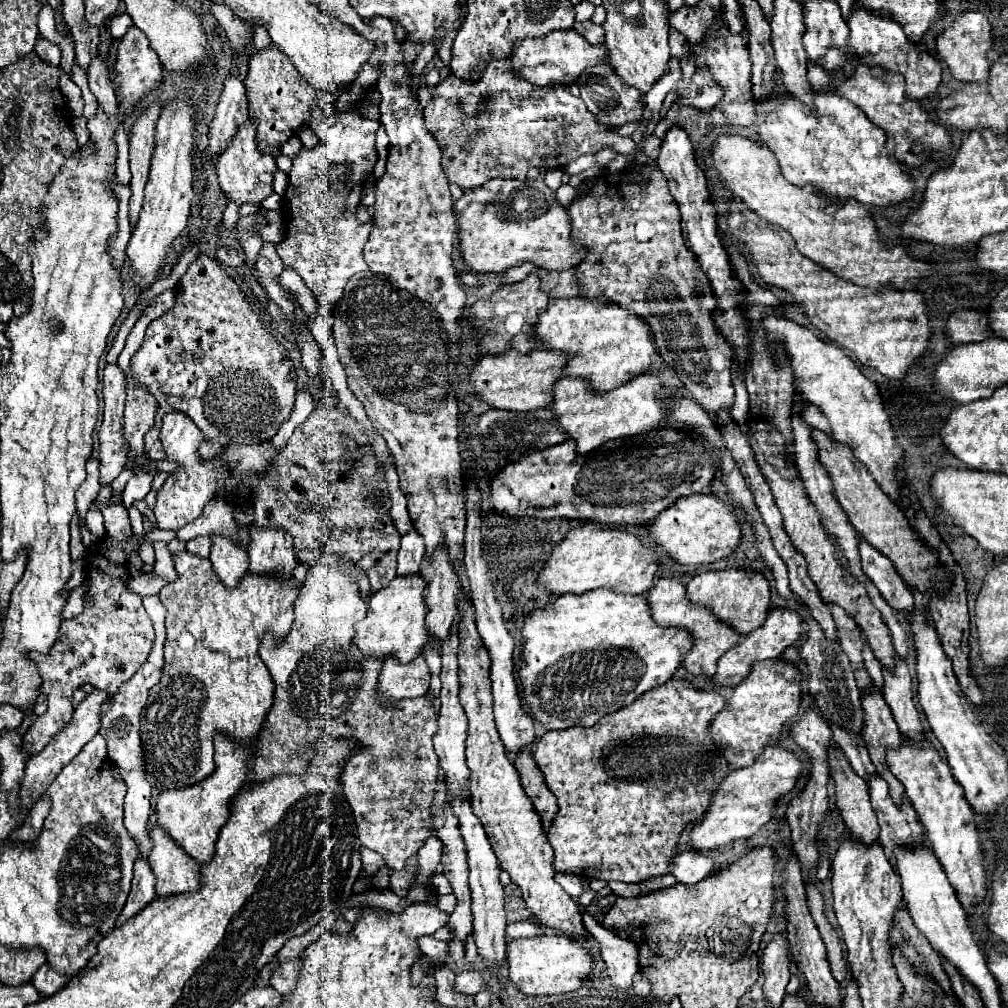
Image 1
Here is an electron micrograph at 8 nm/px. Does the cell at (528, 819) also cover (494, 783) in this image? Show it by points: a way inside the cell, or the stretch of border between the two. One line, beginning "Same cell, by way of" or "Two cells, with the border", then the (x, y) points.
Same cell, by way of (511, 792)

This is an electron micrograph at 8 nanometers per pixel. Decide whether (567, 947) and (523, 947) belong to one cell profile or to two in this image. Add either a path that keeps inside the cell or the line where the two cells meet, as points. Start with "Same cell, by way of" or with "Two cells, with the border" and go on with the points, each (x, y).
Same cell, by way of (535, 943)

